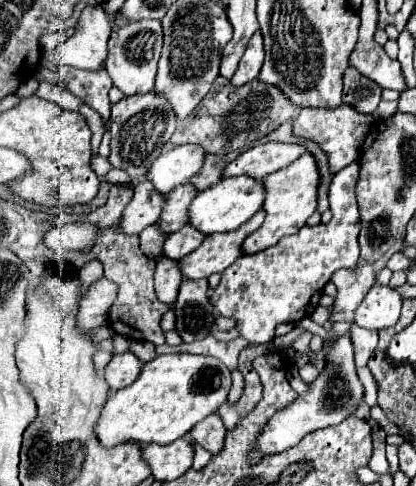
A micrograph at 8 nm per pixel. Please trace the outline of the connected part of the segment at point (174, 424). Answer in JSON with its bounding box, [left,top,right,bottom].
[96,354,232,446]

